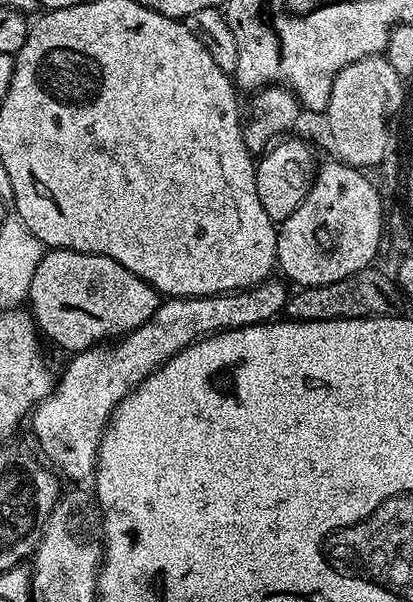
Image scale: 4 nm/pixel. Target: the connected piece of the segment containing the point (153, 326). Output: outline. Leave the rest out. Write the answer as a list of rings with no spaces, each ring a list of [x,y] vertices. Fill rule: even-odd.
[[[269,280],[250,290],[210,298],[168,298],[161,301],[154,316],[137,330],[129,330],[111,344],[73,353],[64,375],[61,378],[59,375],[52,392],[30,415],[32,434],[40,445],[43,461],[61,479],[73,478],[76,484],[83,483],[80,482],[83,478],[91,479],[100,451],[100,435],[104,433],[116,405],[190,343],[199,342],[209,334],[219,334],[222,330],[237,330],[273,321],[290,297],[289,287],[283,281],[276,281]]]

